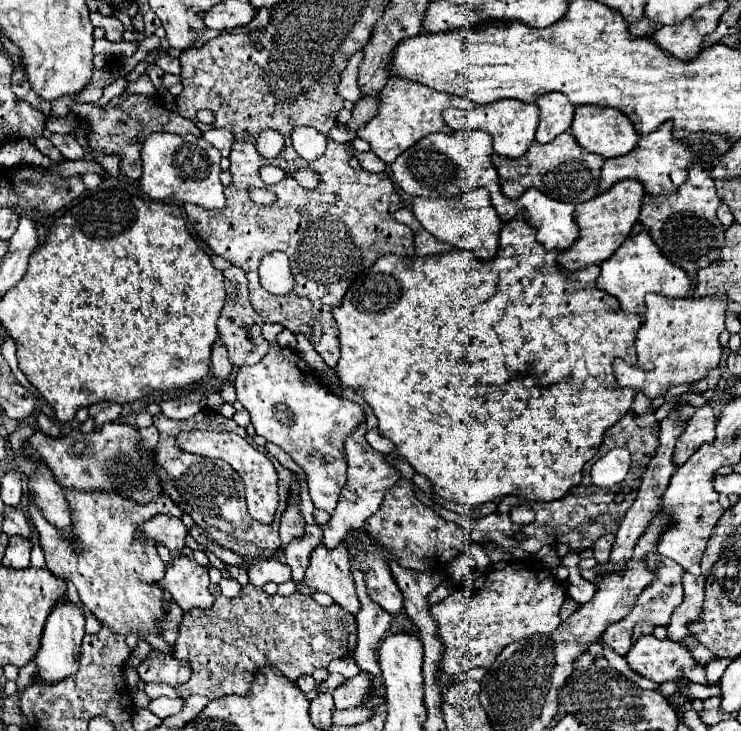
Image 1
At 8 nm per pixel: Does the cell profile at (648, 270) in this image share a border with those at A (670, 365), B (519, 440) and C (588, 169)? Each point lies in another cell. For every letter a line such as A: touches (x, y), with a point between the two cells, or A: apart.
A: touches (660, 295)
B: touches (613, 296)
C: apart

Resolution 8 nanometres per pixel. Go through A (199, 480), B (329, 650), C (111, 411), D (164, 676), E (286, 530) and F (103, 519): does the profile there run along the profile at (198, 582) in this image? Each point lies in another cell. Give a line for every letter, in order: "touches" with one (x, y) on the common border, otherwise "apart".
A: apart
B: touches (204, 608)
C: apart
D: apart
E: apart
F: touches (161, 579)

